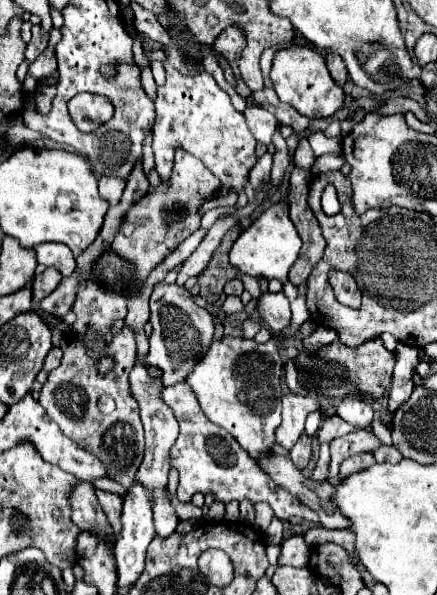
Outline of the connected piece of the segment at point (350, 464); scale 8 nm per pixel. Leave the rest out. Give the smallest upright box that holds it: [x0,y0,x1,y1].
[335,452,375,480]

